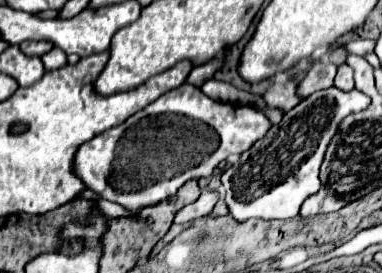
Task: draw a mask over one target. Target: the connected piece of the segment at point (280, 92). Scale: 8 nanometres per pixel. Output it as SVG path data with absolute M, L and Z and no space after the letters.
M287 80L285 84L273 86L273 90L269 90L263 98L265 98L265 102L267 102L269 106L279 106L279 108L283 108L283 112L287 112L287 110L291 110L295 104L299 104L299 98L297 98L297 94L295 94L295 86L297 86L297 82Z

